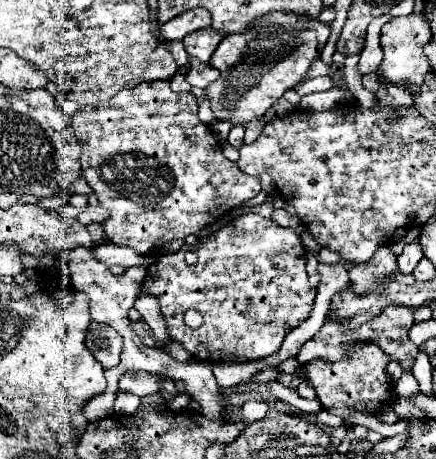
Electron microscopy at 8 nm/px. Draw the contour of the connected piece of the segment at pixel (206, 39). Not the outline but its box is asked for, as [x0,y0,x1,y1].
[183,28,225,62]

